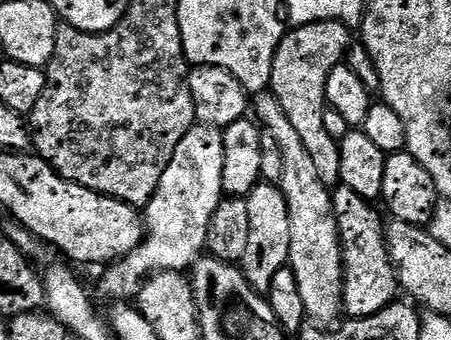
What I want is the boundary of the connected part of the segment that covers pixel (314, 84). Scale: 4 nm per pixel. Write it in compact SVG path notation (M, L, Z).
M319 20L313 24L298 24L285 31L282 42L274 54L274 70L270 91L282 102L286 118L294 125L294 130L302 137L314 166L318 169L318 178L329 186L340 184L340 146L330 138L322 114L328 107L326 82L330 70L334 70L345 59L350 47L348 40L349 25L340 20Z

